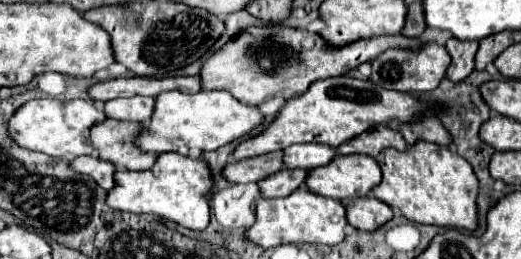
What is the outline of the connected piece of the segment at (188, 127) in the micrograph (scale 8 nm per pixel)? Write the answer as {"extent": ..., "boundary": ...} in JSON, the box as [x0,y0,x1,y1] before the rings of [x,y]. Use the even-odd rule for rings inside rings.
{"extent":[137,91,265,155],"boundary":[[[165,91],[155,99],[153,117],[143,123],[145,131],[137,137],[137,145],[139,149],[155,155],[177,151],[177,145],[173,141],[181,141],[189,149],[195,147],[201,151],[215,151],[223,145],[233,143],[235,139],[249,135],[263,123],[263,119],[265,115],[259,111],[259,107],[239,103],[227,91],[199,91],[193,95],[181,91]]]}

